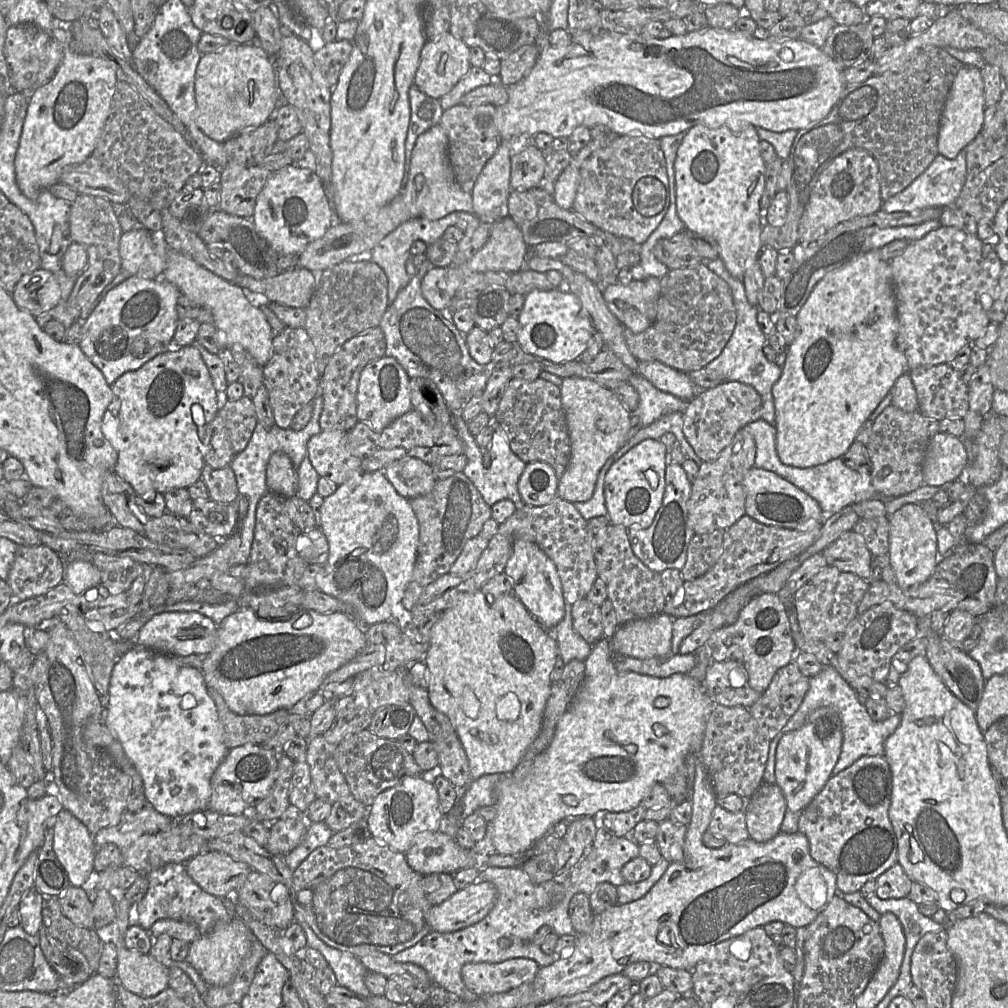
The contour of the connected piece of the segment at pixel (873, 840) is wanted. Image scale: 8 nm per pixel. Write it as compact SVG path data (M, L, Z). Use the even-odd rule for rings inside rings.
M862 756L837 775L832 775L810 804L799 813L798 832L807 837L812 858L836 875L838 894L859 892L867 881L876 880L898 863L897 838L889 819L891 793L892 773L886 758Z

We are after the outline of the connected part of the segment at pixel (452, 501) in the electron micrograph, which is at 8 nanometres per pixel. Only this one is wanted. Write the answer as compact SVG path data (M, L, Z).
M463 472L437 480L429 494L410 499L410 505L419 524L419 543L413 576L401 600L402 605L407 611L412 610L428 585L441 575L450 572L451 566L460 555L466 542L478 535L484 523L492 517L491 506L483 500L475 485Z

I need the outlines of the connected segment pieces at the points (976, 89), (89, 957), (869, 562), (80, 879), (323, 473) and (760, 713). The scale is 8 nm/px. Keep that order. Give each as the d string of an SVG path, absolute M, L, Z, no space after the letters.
M964 65L957 73L949 91L939 127L938 154L954 159L982 131L984 122L984 84L980 69Z
M58 898L43 900L38 936L46 960L65 983L82 984L96 973L104 943L95 929L76 925L64 916Z
M853 530L841 534L823 554L828 566L856 574L869 584L877 581L873 576L873 555Z
M63 809L52 820L53 849L65 868L70 885L82 887L94 870L97 849L94 835L71 812Z
M322 430L307 443L307 456L318 475L337 486L356 480L364 472L360 459L347 451L347 434Z
M791 661L774 675L768 688L749 709L761 736L771 741L799 708L810 683Z

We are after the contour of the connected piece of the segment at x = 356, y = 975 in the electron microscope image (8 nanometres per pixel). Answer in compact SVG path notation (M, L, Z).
M304 921L299 924L306 936L307 946L317 950L327 961L335 974L338 986L345 987L363 997L372 996L364 982L369 971L357 957L325 944Z

